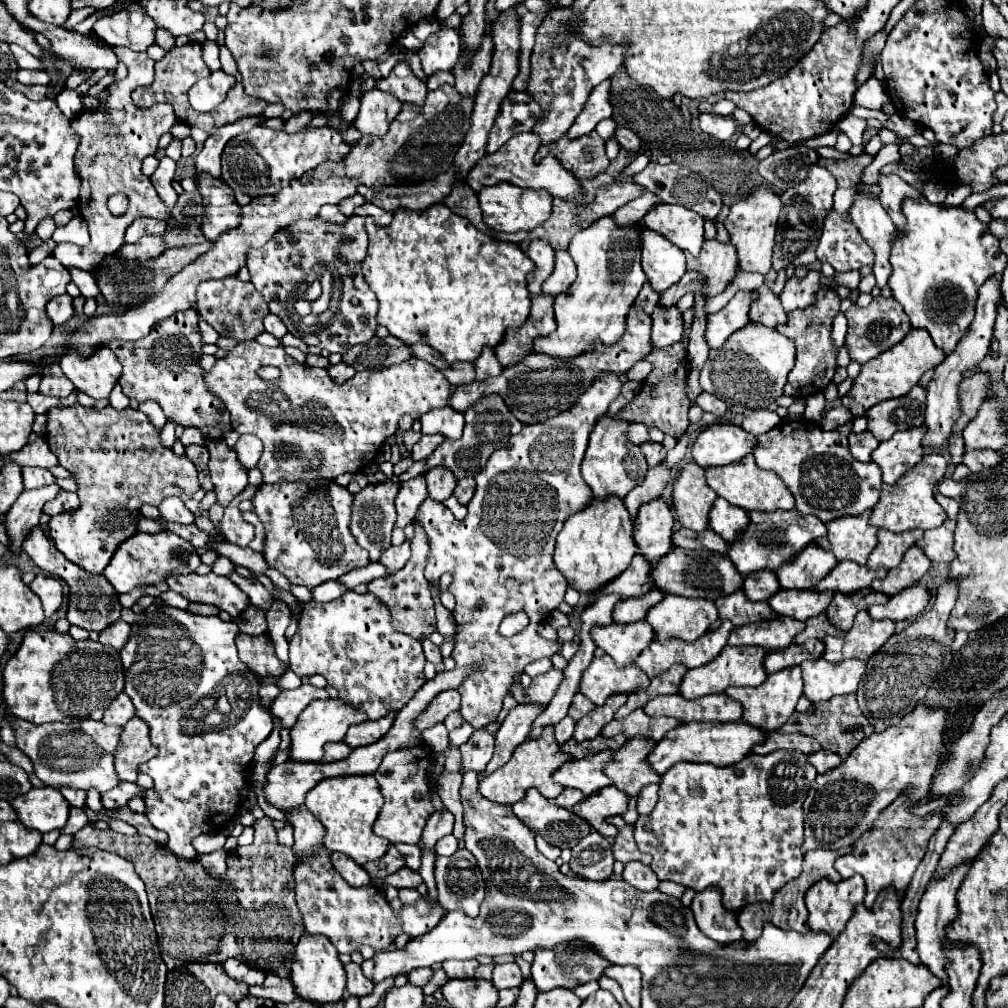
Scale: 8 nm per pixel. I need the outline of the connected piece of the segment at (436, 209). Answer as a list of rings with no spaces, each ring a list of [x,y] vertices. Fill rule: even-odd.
[[[444,203],[430,205],[424,211],[398,209],[388,227],[366,225],[368,255],[362,261],[366,283],[378,297],[378,325],[384,325],[390,335],[414,345],[426,343],[438,351],[448,363],[476,361],[484,347],[494,349],[502,341],[506,329],[520,329],[530,313],[530,293],[526,289],[526,275],[534,263],[514,243],[492,241],[482,231],[474,229],[470,221],[454,215]]]

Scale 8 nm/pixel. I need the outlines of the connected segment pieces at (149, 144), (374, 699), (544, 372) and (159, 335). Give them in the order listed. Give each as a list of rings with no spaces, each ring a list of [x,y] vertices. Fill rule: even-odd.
[[[126,47],[114,48],[120,63],[124,63],[130,73],[124,81],[116,81],[110,85],[110,97],[106,109],[86,113],[82,111],[70,121],[70,127],[80,133],[82,143],[76,153],[76,173],[82,179],[80,185],[80,213],[90,227],[90,245],[79,247],[73,243],[59,243],[54,248],[52,255],[64,267],[80,267],[84,271],[92,271],[102,257],[114,255],[124,245],[124,231],[126,227],[138,217],[154,217],[168,221],[170,211],[158,197],[156,189],[152,187],[150,179],[142,175],[140,165],[142,159],[154,155],[158,149],[158,141],[168,129],[176,123],[174,111],[168,103],[152,105],[150,109],[140,109],[132,103],[130,93],[136,87],[150,85],[154,81],[154,61],[146,52],[136,52]],[[112,193],[126,193],[130,199],[128,213],[124,217],[114,217],[106,209],[106,201]]]
[[[346,591],[340,599],[328,603],[318,603],[312,599],[304,605],[298,631],[290,639],[290,669],[298,677],[310,677],[316,673],[324,675],[328,685],[336,687],[344,701],[368,713],[370,719],[386,717],[390,711],[398,713],[414,697],[414,693],[426,683],[424,663],[426,657],[422,643],[408,635],[396,633],[390,623],[388,609],[370,593],[358,595],[354,591]]]
[[[632,307],[628,313],[628,327],[620,341],[614,345],[594,345],[590,353],[582,353],[582,357],[570,357],[570,361],[558,361],[554,357],[538,357],[528,355],[524,361],[504,369],[498,377],[490,377],[482,383],[474,381],[470,385],[456,387],[450,397],[450,407],[458,413],[464,413],[464,409],[470,409],[470,405],[476,405],[482,395],[500,395],[508,409],[514,413],[514,417],[524,425],[542,423],[544,419],[550,419],[574,405],[578,397],[594,383],[596,373],[618,373],[620,377],[626,375],[638,361],[642,361],[650,351],[650,325],[652,319],[642,313],[640,309]]]
[[[194,307],[160,321],[150,331],[150,335],[142,337],[140,341],[112,341],[108,347],[124,367],[120,387],[126,397],[134,397],[138,403],[148,399],[156,401],[168,421],[182,427],[198,427],[202,435],[206,435],[206,439],[218,441],[224,439],[228,431],[232,431],[230,413],[226,413],[222,401],[206,389],[202,369],[198,367],[198,361],[202,357],[202,337],[198,331],[198,313]]]

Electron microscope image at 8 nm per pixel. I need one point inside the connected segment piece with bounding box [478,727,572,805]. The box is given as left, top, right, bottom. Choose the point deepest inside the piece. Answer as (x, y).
(532, 765)

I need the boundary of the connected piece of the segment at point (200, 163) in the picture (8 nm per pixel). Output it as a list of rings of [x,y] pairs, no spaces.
[[[258,115],[258,117],[242,117],[236,123],[216,127],[216,131],[206,139],[204,149],[194,159],[196,173],[210,173],[210,177],[220,177],[220,171],[222,171],[220,155],[222,155],[226,143],[232,137],[240,135],[240,133],[248,133],[252,127],[260,125],[262,121],[264,121],[262,115]]]

